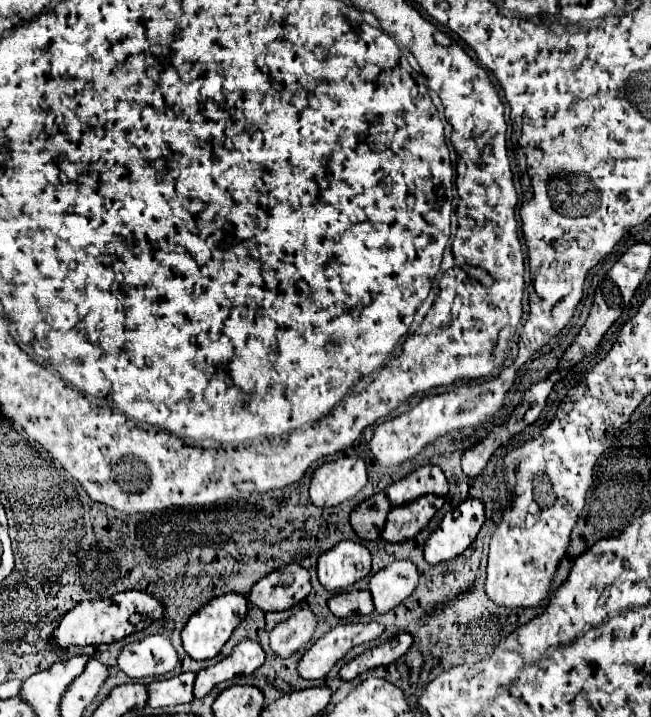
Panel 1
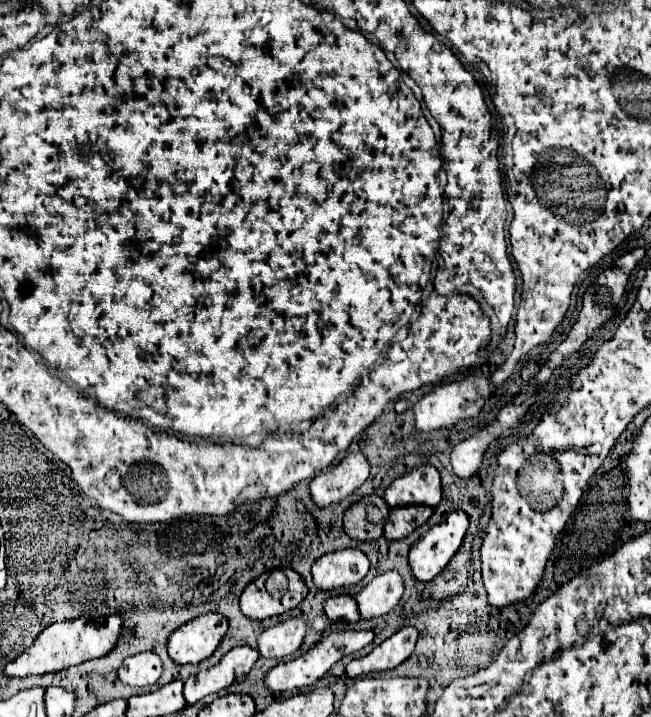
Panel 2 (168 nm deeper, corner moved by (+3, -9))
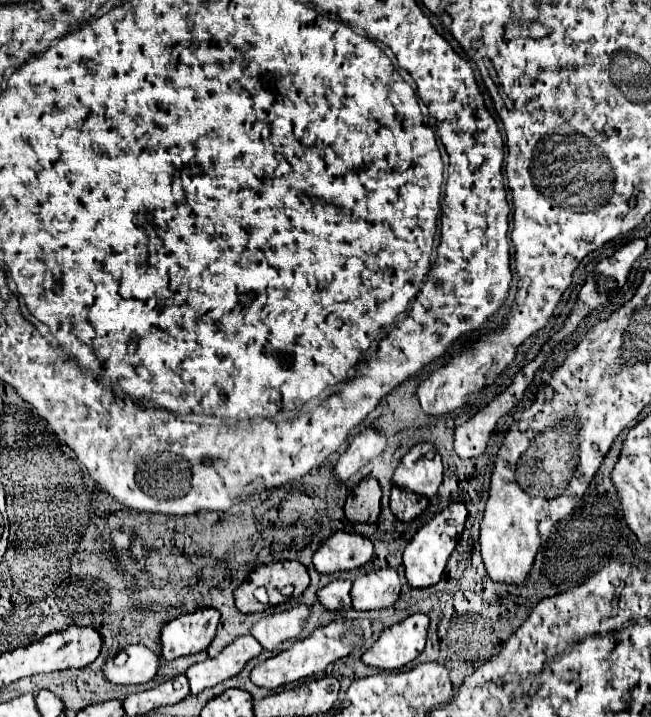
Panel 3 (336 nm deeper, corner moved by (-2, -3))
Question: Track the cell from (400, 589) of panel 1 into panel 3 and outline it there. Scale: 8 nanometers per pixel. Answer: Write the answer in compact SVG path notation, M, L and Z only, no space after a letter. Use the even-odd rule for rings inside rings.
M378 569L358 577L352 585L352 605L358 611L392 607L400 597L400 577L396 569Z

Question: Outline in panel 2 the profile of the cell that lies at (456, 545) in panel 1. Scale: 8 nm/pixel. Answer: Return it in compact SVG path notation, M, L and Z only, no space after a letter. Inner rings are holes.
M453 511L443 523L431 527L409 551L409 567L413 577L427 583L439 575L461 547L467 527L469 517L463 511Z

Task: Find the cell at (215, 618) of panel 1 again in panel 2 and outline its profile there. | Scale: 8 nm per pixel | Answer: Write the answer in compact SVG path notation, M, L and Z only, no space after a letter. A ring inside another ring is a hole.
M219 613L199 615L171 633L167 641L169 657L181 665L187 663L197 665L217 649L225 633L227 619L223 615Z

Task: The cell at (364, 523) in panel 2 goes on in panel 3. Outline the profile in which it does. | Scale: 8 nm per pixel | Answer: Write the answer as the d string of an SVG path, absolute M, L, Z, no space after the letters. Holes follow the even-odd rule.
M374 477L364 479L346 499L346 519L352 523L376 523L380 517L380 485Z

